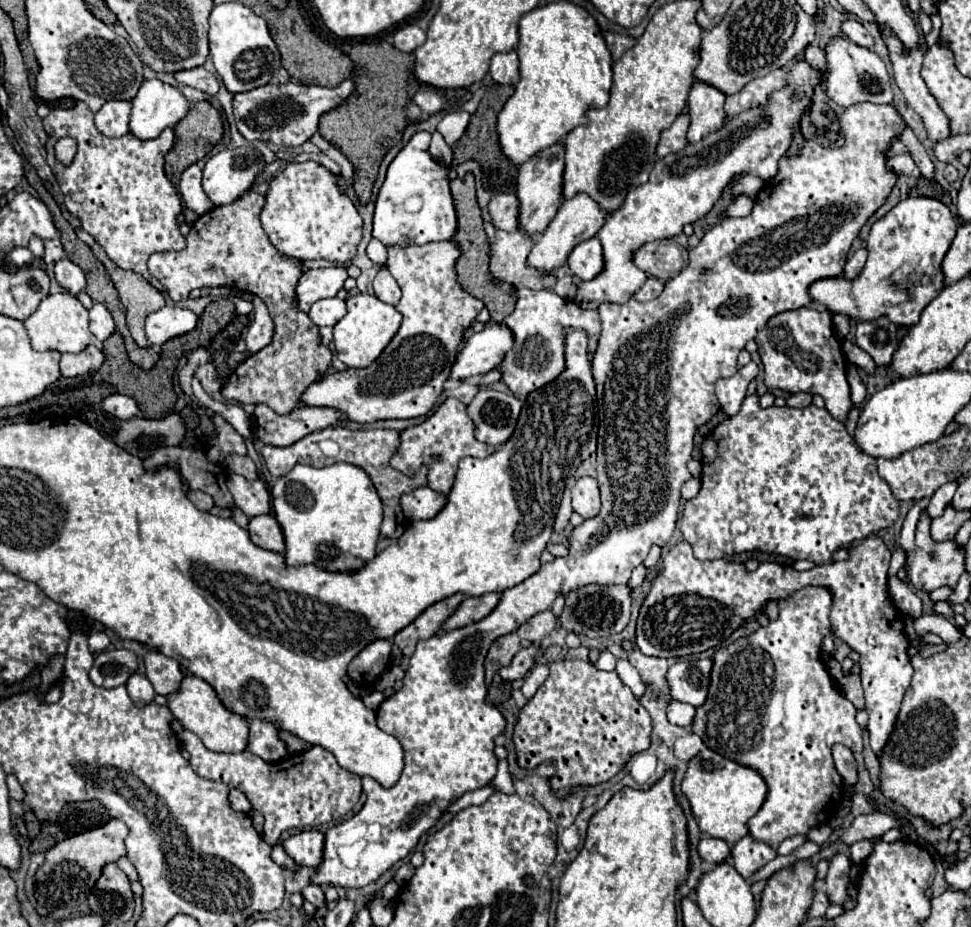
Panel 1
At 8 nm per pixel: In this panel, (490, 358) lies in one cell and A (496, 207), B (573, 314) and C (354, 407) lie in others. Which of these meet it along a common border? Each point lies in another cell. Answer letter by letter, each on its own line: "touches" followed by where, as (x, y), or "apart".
A: apart
B: touches (513, 342)
C: touches (453, 364)

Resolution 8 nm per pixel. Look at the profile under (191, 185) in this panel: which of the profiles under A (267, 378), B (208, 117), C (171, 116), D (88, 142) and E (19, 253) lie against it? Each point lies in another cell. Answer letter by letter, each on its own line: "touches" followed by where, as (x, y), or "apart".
A: touches (207, 211)
B: touches (183, 171)
C: apart
D: touches (180, 195)
E: apart

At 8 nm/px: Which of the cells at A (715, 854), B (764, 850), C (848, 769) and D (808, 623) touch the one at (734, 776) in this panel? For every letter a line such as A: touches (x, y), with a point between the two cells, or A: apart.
A: touches (718, 838)
B: touches (739, 839)
C: apart
D: touches (751, 768)

